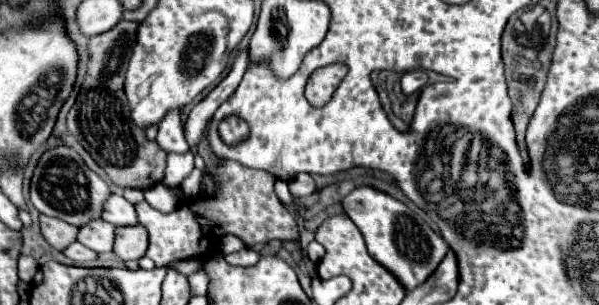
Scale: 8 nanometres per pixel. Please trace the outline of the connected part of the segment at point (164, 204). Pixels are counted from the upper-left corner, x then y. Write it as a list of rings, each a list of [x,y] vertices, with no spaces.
[[[163,183],[145,189],[145,199],[151,203],[151,207],[157,207],[159,211],[173,211],[179,205],[179,199]]]

